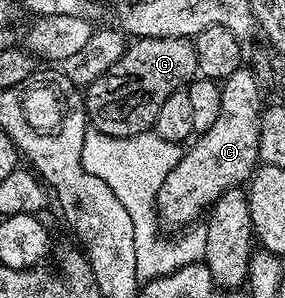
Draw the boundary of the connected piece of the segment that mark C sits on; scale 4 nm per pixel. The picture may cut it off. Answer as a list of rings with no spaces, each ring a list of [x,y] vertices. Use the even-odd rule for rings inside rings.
[[[241,67],[225,78],[221,88],[221,111],[213,127],[186,146],[177,167],[161,183],[155,207],[164,226],[187,225],[194,217],[202,218],[221,194],[242,186],[260,164],[259,119],[265,108],[264,86],[250,68]]]

